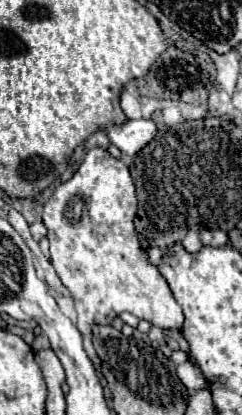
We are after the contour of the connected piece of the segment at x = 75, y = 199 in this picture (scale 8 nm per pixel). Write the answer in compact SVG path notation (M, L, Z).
M90 148L80 168L74 172L74 176L68 182L62 182L44 204L42 220L48 228L52 266L74 298L74 306L78 312L76 326L82 334L84 349L97 370L100 368L101 360L90 339L90 326L110 324L122 312L130 312L138 318L144 318L158 328L180 330L184 322L182 308L174 302L170 288L166 286L166 280L160 276L158 268L150 262L148 246L142 246L138 238L138 232L132 222L136 210L138 210L136 188L128 166L122 160L110 156L108 150L104 148Z

